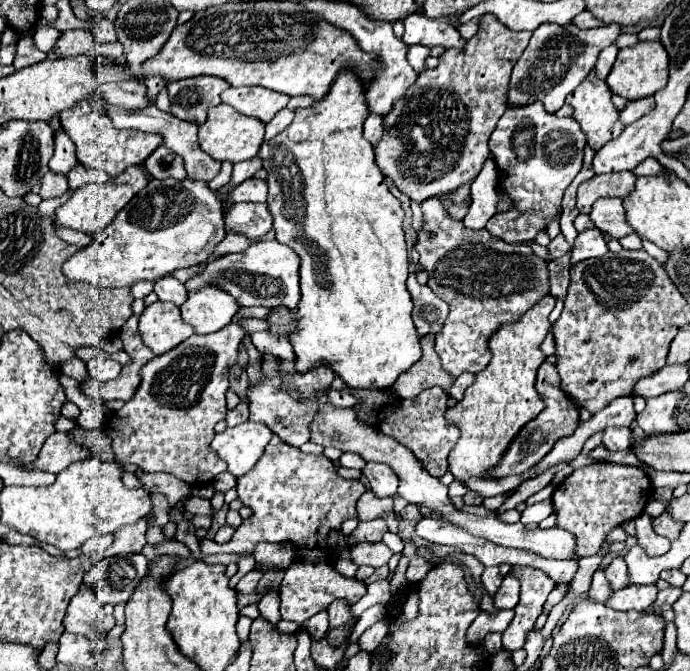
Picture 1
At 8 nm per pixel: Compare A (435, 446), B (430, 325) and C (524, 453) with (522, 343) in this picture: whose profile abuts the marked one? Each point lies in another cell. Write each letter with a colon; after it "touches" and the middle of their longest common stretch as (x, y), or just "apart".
A: touches (457, 438)
B: apart
C: touches (527, 422)

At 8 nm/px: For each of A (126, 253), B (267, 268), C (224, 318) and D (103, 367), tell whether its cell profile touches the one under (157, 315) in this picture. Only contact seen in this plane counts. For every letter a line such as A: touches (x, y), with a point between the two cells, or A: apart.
A: apart
B: apart
C: touches (186, 321)
D: apart

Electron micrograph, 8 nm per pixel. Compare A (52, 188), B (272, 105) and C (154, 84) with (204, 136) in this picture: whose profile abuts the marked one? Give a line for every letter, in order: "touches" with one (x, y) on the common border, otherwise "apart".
A: apart
B: touches (242, 113)
C: apart

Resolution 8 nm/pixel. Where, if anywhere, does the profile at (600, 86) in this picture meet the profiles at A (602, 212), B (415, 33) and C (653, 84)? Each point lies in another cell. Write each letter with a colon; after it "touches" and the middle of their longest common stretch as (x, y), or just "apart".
A: apart
B: apart
C: touches (608, 86)

